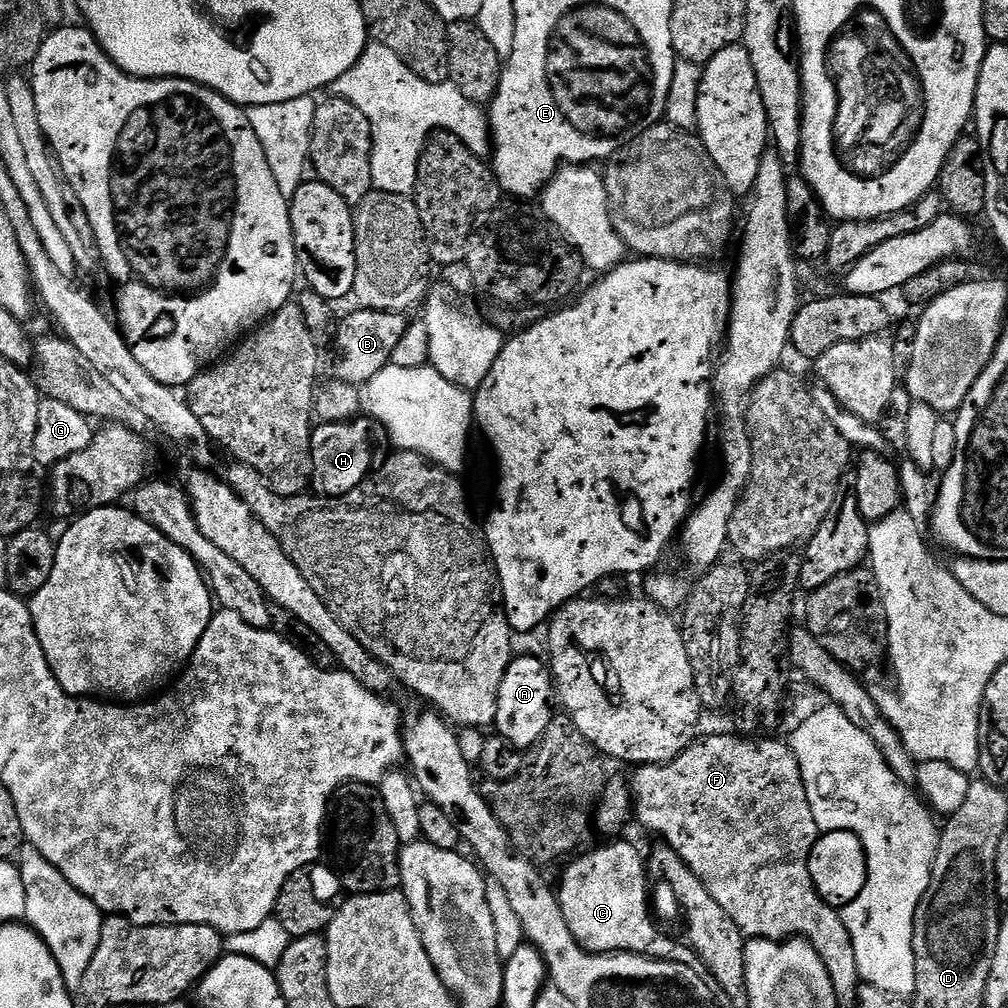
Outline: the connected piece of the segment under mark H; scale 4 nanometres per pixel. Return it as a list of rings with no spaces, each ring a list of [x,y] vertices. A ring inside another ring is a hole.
[[[358,416],[349,422],[319,423],[311,436],[313,491],[329,498],[347,496],[371,475],[374,465],[385,461],[388,441],[388,431],[370,416]]]

